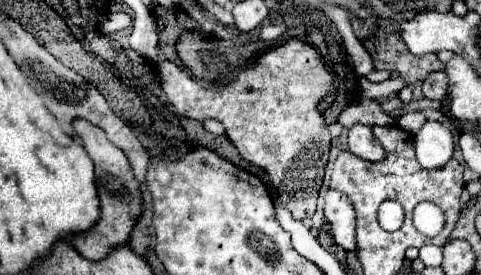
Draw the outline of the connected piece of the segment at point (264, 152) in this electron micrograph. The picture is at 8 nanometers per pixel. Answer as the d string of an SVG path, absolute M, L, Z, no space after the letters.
M290 39L262 55L256 67L240 73L236 85L224 89L204 89L170 61L158 63L158 73L168 101L180 115L200 123L216 119L226 127L226 137L240 155L270 175L280 201L294 219L314 215L330 151L330 133L316 107L330 91L332 75L312 45Z

